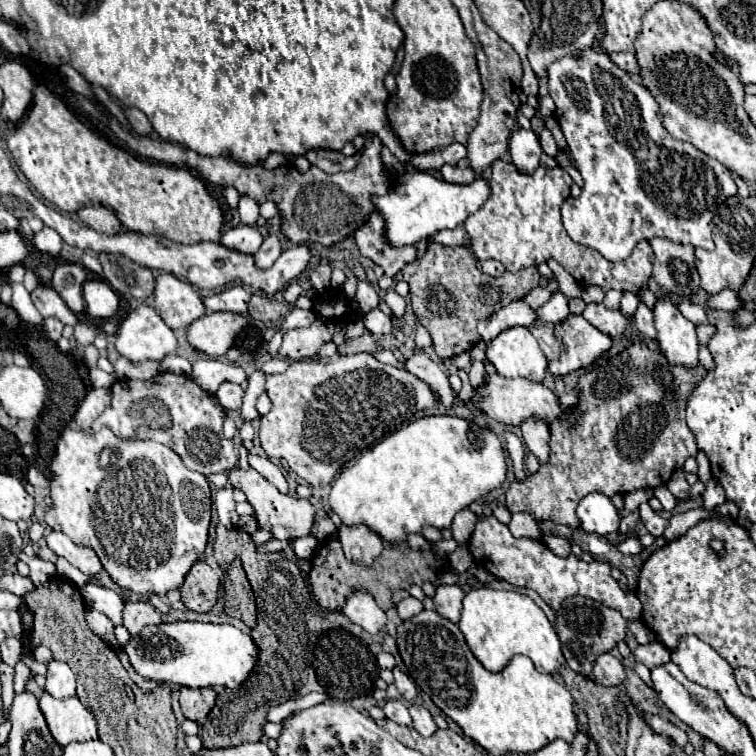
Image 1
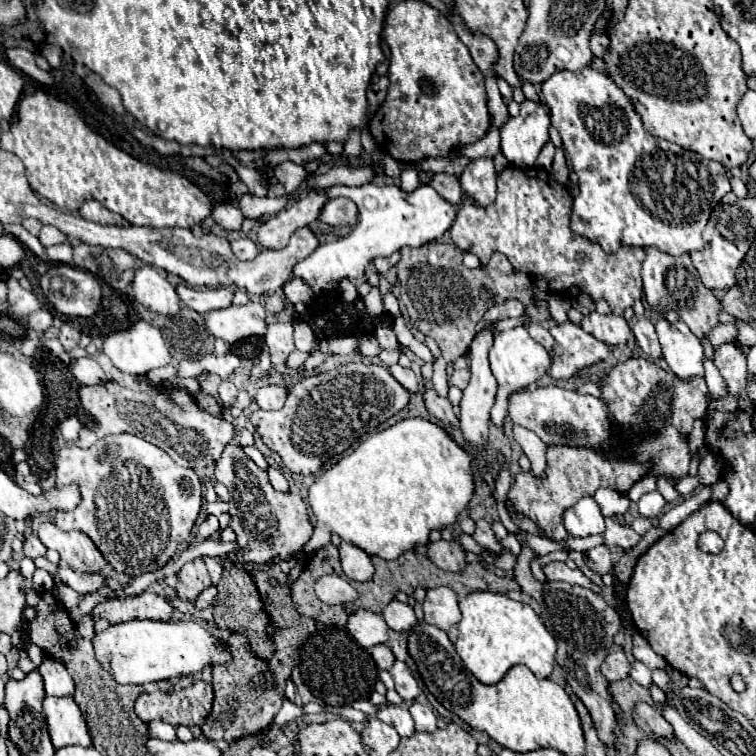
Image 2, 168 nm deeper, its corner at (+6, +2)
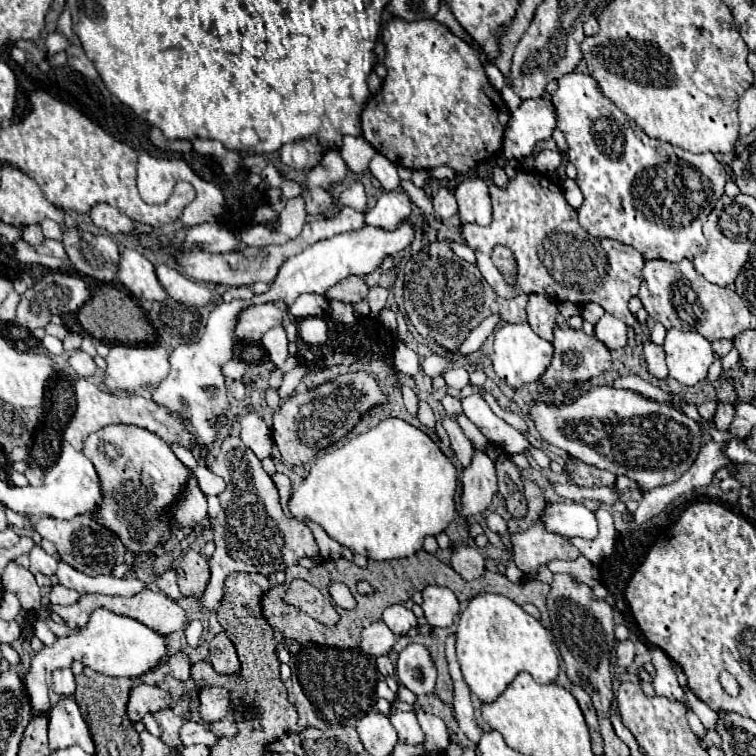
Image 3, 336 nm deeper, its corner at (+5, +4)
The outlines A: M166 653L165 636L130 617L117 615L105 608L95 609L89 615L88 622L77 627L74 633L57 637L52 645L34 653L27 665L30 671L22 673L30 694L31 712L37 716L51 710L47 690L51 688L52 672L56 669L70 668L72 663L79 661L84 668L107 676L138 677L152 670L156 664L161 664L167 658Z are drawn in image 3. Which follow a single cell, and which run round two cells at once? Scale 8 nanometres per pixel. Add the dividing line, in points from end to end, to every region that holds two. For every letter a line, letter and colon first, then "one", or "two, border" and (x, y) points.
A: one

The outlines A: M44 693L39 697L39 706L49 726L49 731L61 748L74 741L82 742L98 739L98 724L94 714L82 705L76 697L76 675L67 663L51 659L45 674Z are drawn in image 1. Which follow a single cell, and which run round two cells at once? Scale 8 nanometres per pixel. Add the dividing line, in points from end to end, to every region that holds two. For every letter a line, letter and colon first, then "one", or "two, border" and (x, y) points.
A: two, border (45, 692), (56, 698), (75, 696)

